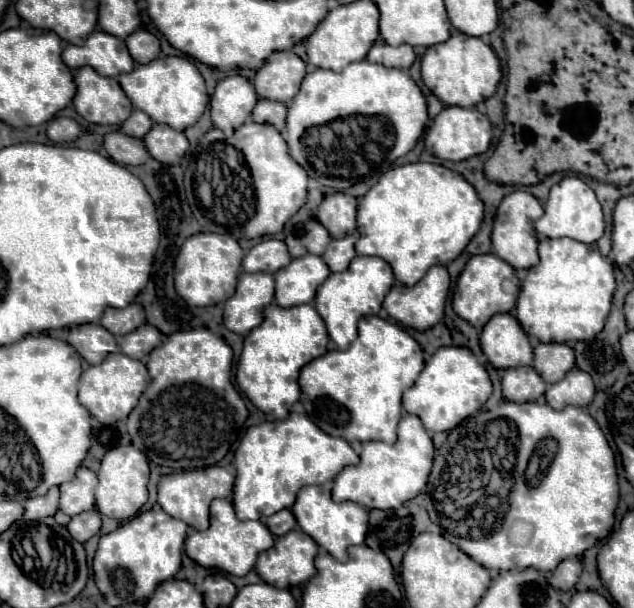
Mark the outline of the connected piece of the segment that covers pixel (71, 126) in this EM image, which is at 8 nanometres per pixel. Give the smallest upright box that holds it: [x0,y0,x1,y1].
[48,118,80,144]

